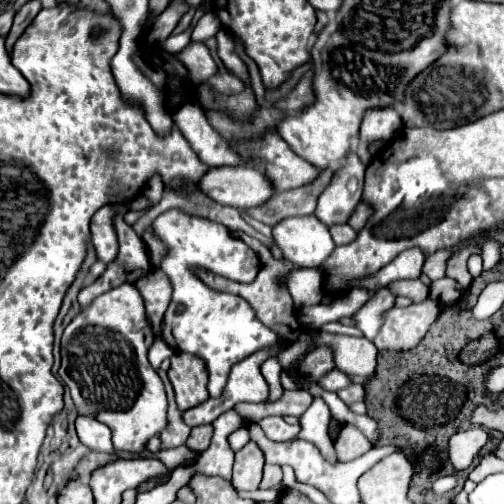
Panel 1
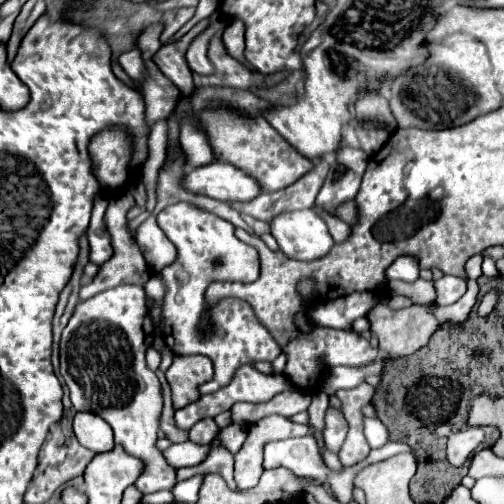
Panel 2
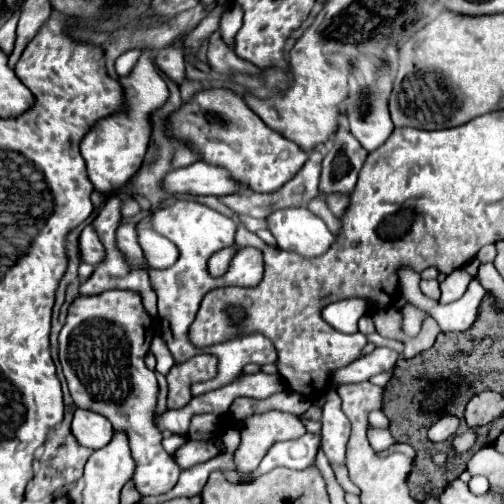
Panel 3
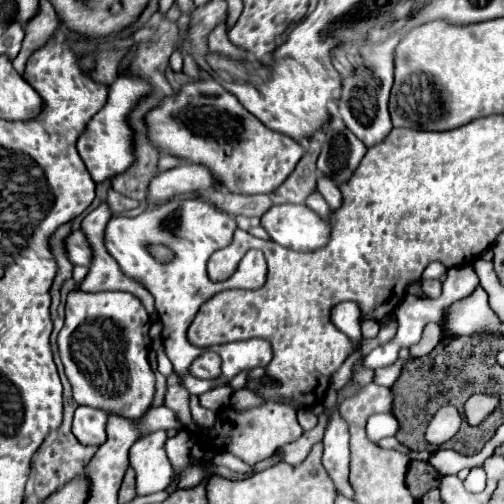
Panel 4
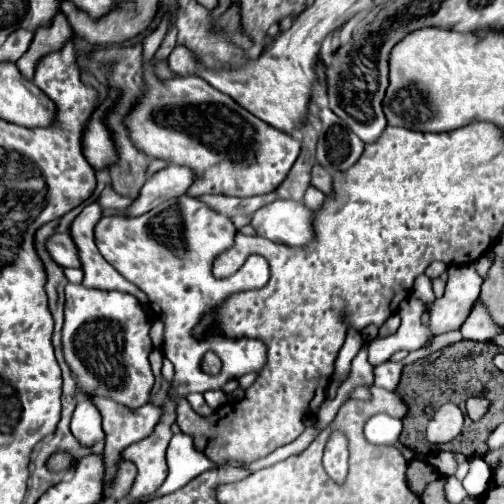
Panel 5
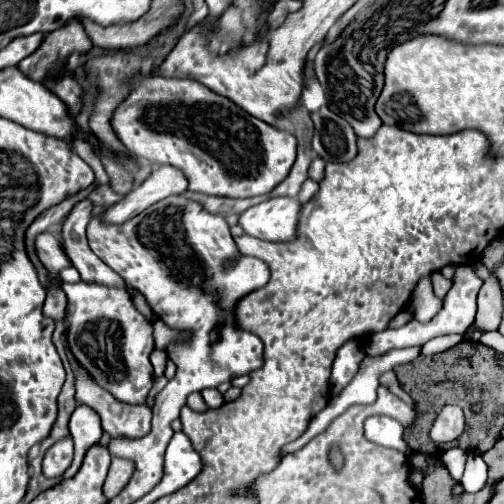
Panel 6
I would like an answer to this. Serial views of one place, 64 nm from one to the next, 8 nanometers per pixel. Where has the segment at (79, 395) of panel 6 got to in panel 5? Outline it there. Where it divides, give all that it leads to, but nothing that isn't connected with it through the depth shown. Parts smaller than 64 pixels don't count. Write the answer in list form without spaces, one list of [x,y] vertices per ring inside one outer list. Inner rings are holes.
[[[102,396],[90,398],[90,402],[100,410],[102,428],[106,432],[106,448],[102,452],[106,458],[106,484],[116,470],[116,462],[120,460],[122,448],[150,436],[154,424],[158,422],[160,410],[152,404],[144,404],[142,408],[132,410],[122,404],[118,406],[114,404],[114,400]]]

